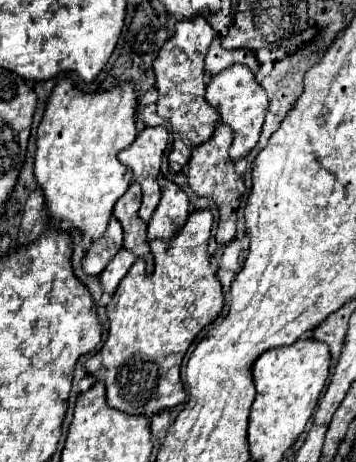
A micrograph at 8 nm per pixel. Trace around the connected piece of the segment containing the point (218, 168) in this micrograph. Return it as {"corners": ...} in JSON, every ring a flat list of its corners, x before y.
{"corners":[[220,125,212,139,198,145,192,151,192,159,188,163,188,185,202,197,212,197,214,203,218,205,220,211,220,225,218,225,218,233,216,233,216,241,226,245,234,239,236,235,236,211,240,207,240,199,244,195,244,181,242,177,236,175,234,171,234,161,228,155,228,149,232,145,232,129,228,125]]}

